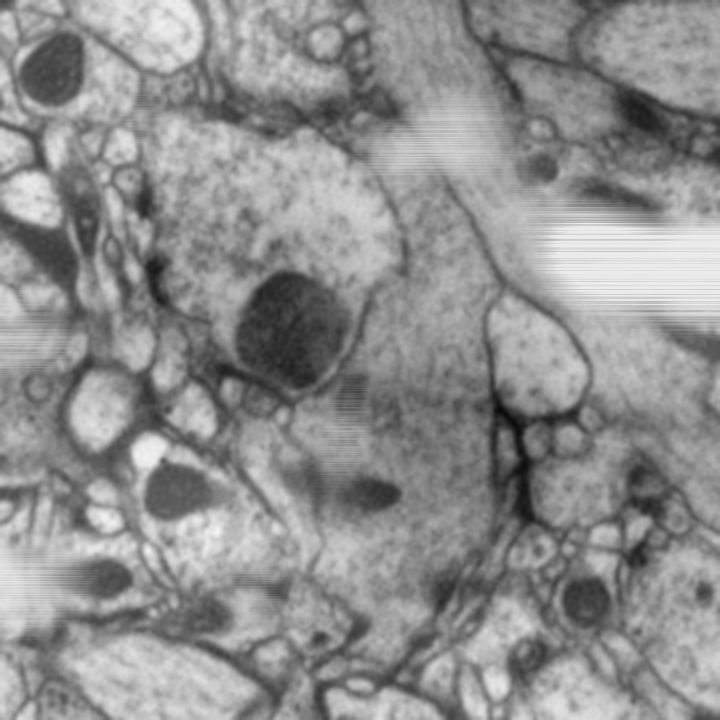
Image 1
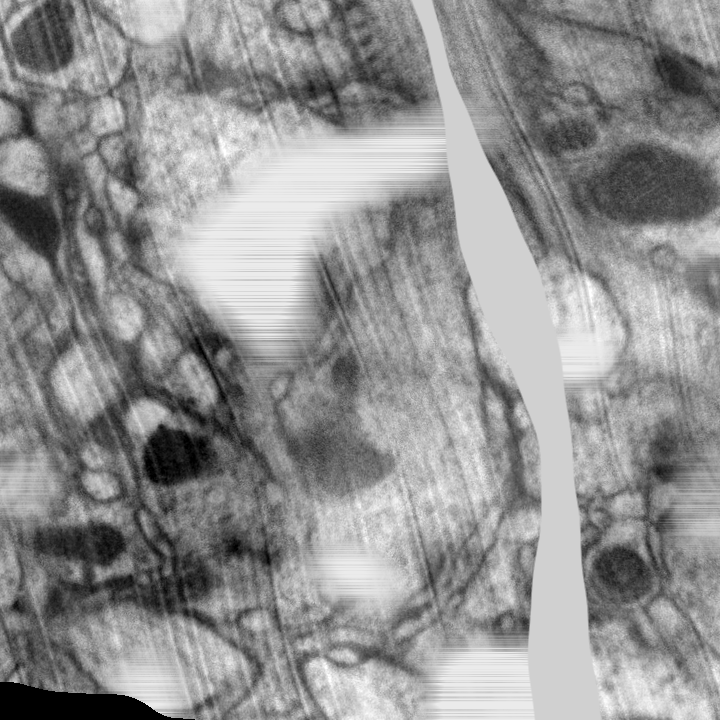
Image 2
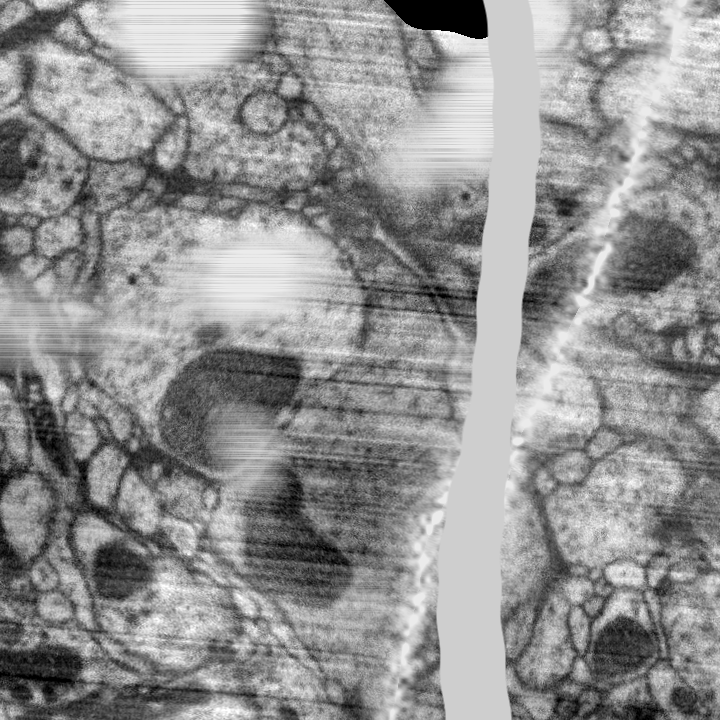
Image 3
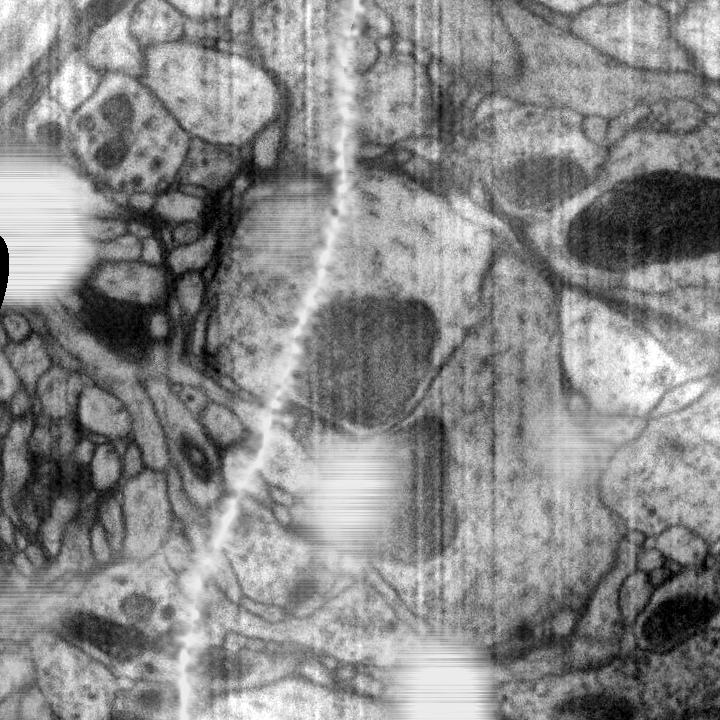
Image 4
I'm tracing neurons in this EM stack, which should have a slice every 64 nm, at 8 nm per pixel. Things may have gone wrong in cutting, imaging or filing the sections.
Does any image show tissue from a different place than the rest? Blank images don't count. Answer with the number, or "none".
none

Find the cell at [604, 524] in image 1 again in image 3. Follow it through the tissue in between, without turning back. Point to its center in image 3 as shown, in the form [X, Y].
[626, 573]

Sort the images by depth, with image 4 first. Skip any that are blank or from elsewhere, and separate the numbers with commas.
4, 3, 2, 1

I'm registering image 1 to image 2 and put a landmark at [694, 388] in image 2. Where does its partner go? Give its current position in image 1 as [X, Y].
[666, 421]

